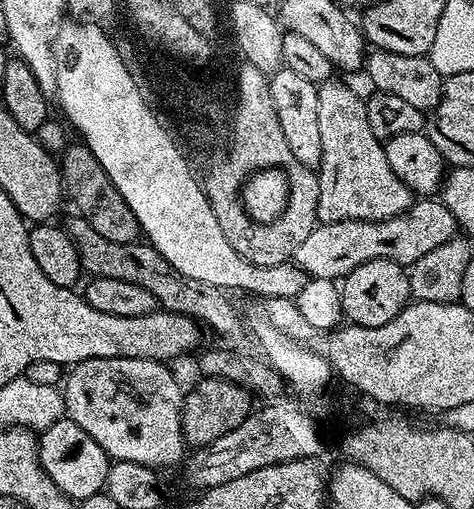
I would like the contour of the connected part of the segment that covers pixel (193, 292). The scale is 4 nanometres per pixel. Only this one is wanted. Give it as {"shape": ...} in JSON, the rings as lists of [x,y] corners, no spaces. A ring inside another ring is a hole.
{"shape":[[[73,217],[66,223],[68,236],[80,254],[80,265],[89,276],[101,279],[114,277],[114,281],[130,281],[130,285],[142,285],[142,289],[154,293],[157,304],[163,310],[172,311],[175,315],[185,315],[195,319],[197,323],[208,327],[216,335],[236,335],[242,331],[242,315],[236,312],[236,307],[231,303],[229,296],[221,288],[206,285],[206,281],[198,281],[195,277],[186,277],[158,253],[147,241],[134,243],[115,243],[106,241],[102,233],[94,230],[84,219]]]}

